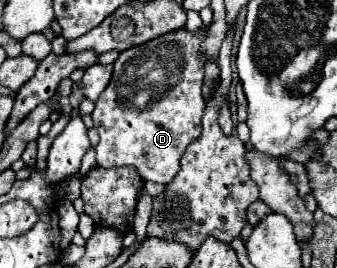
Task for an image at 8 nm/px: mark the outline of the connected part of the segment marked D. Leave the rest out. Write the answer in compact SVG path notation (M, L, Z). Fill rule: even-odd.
M200 26L198 32L190 32L188 28L178 28L158 36L140 46L128 48L120 52L114 62L112 80L106 86L106 92L96 100L92 122L100 136L96 146L96 164L102 168L110 166L134 166L142 180L152 180L160 184L168 184L174 180L180 168L180 158L184 156L190 142L200 136L200 120L206 108L202 98L202 82L204 82L204 56L200 52L202 42L206 38L210 26Z

